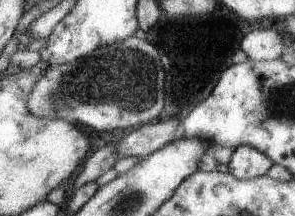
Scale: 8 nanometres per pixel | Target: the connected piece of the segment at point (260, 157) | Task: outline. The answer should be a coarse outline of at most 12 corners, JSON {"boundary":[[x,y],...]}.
{"boundary":[[239,145],[228,163],[238,179],[267,175],[273,160],[253,146]]}

